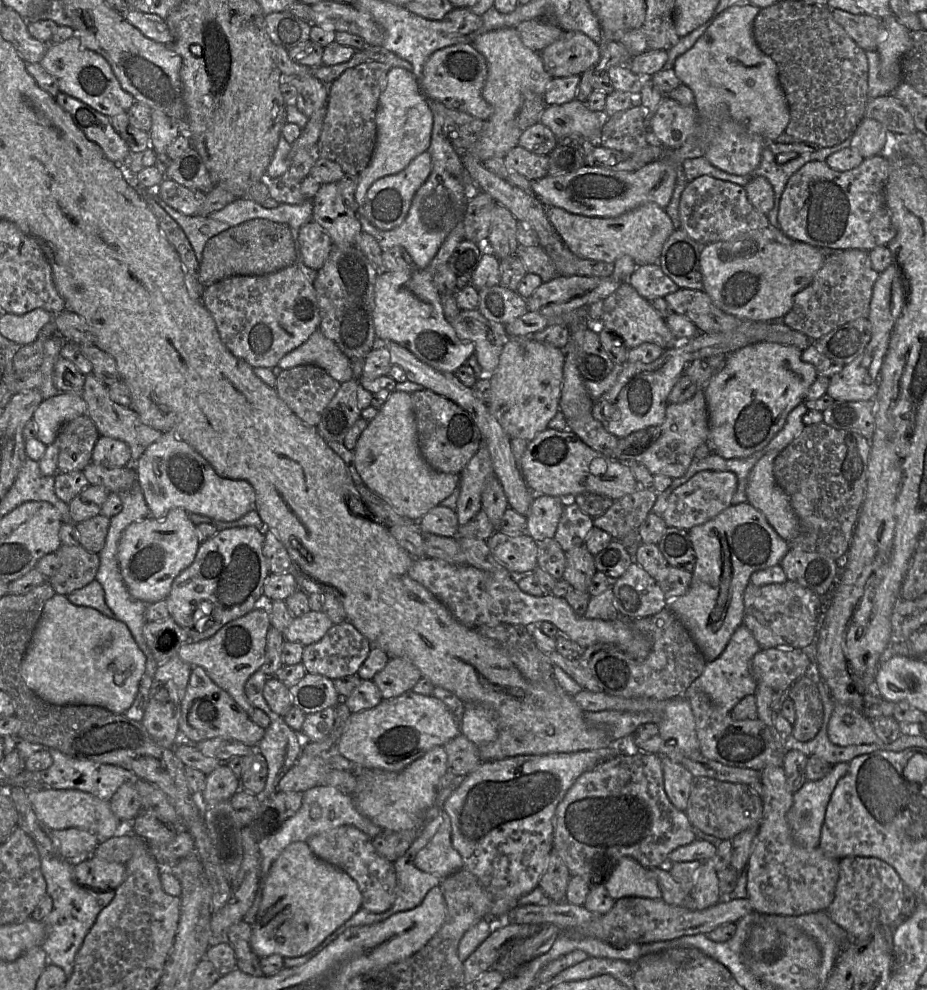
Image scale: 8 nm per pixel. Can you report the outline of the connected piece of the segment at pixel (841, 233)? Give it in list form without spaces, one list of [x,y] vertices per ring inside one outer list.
[[[883,155],[863,159],[858,167],[844,172],[830,168],[825,161],[806,163],[789,178],[781,195],[777,215],[780,230],[795,241],[820,249],[862,249],[869,252],[878,246],[887,246],[896,235],[884,194],[889,170],[890,160]]]

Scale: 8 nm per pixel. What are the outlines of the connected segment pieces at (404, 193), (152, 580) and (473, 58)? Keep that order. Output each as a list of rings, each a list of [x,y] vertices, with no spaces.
[[[425,151],[401,172],[376,180],[368,189],[357,215],[363,215],[380,230],[391,230],[400,226],[409,212],[415,193],[429,177],[431,167],[431,155],[429,151]]]
[[[171,509],[164,518],[150,515],[132,522],[123,532],[117,554],[130,594],[146,604],[166,599],[173,580],[193,563],[198,547],[197,527],[184,509]]]
[[[457,44],[434,52],[424,66],[421,79],[422,94],[427,99],[443,103],[447,108],[488,120],[492,106],[483,98],[482,90],[488,75],[487,62],[472,44]]]

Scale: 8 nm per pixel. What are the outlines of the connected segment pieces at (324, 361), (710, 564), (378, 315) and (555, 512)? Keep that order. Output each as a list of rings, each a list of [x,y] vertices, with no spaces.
[[[320,330],[315,331],[303,344],[282,357],[278,366],[285,370],[305,364],[319,366],[339,383],[353,378],[350,359]]]
[[[749,503],[731,504],[713,519],[694,526],[688,534],[695,551],[695,567],[688,591],[669,601],[668,608],[689,632],[706,662],[718,658],[735,630],[742,625],[745,588],[752,573],[779,565],[790,544]]]
[[[459,221],[426,268],[417,268],[413,271],[386,271],[378,274],[375,282],[373,323],[376,337],[399,344],[422,362],[442,372],[453,373],[460,366],[466,365],[468,358],[475,352],[474,344],[458,338],[446,320],[434,284],[436,272],[448,262],[463,240],[465,227],[463,221]]]
[[[534,495],[526,516],[526,533],[535,541],[554,538],[564,506],[564,499],[560,497]]]

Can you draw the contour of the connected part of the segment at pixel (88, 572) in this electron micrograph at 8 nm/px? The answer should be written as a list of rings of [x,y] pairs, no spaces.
[[[61,544],[55,553],[60,560],[60,567],[55,575],[47,579],[56,593],[68,595],[96,579],[99,554],[87,551],[81,544]]]

